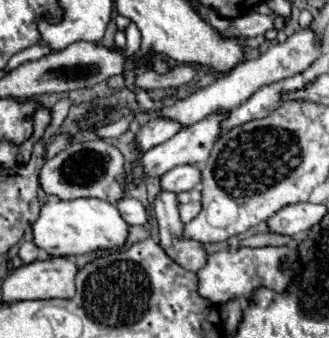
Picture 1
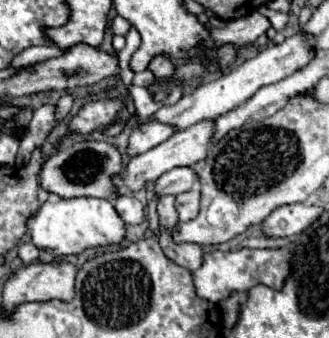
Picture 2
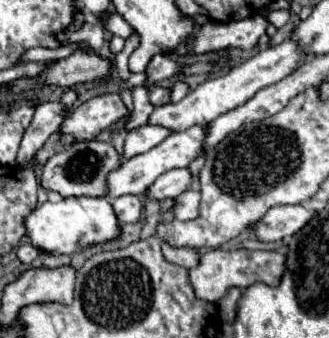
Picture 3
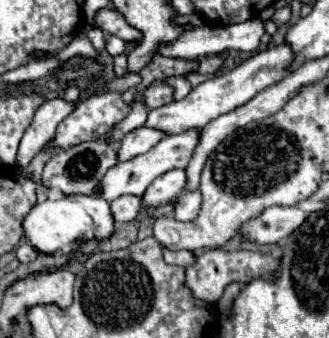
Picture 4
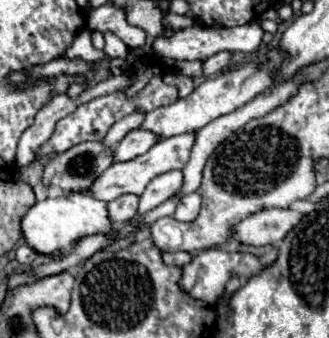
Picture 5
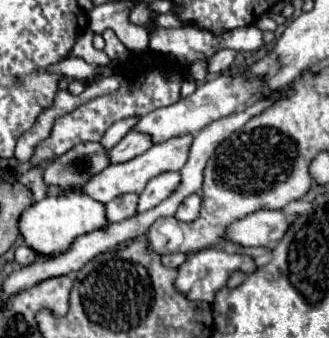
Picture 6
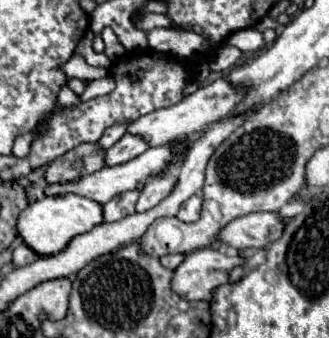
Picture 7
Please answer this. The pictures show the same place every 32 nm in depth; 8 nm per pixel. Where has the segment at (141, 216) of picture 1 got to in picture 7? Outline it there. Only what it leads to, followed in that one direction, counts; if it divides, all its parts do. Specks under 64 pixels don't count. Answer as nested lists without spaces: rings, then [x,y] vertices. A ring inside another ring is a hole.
[[[140,190],[122,192],[120,196],[114,196],[108,204],[102,206],[104,222],[116,222],[116,220],[122,220],[124,216],[130,216],[134,212],[138,196],[140,196]]]

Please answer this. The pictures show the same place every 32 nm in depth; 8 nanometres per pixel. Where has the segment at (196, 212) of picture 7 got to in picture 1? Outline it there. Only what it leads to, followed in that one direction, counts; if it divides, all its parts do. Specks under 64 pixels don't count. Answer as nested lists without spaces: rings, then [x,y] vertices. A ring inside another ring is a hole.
[[[198,188],[178,194],[178,210],[180,210],[180,220],[182,222],[188,222],[188,220],[196,218],[200,208],[202,208],[202,204],[200,204],[200,190]]]

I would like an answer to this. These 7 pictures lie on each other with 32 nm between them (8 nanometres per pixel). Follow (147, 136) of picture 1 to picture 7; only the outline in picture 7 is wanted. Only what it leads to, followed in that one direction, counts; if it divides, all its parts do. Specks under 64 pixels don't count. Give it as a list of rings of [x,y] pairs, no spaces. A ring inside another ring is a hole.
[[[126,134],[110,150],[106,150],[104,160],[106,160],[106,166],[118,166],[140,156],[144,150],[148,150],[148,144],[140,136]]]

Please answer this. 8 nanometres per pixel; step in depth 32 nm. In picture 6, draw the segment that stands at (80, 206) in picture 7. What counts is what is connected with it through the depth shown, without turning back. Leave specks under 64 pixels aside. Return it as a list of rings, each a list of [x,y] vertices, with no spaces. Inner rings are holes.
[[[49,186],[49,194],[44,200],[34,202],[28,210],[24,210],[20,216],[20,222],[18,222],[24,242],[32,250],[36,250],[38,254],[44,254],[44,256],[54,256],[54,254],[66,252],[78,236],[88,234],[88,232],[102,228],[102,226],[106,226],[104,204],[92,200],[86,194],[64,191],[55,186]]]

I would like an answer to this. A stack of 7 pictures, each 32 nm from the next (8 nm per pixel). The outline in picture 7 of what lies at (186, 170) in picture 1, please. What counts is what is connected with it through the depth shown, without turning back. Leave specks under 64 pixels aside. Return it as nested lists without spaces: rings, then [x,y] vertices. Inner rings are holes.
[[[172,172],[162,174],[158,178],[150,178],[146,182],[146,186],[142,188],[142,194],[140,194],[138,202],[136,202],[136,210],[146,212],[148,208],[154,208],[160,200],[164,200],[170,194],[174,184],[176,184],[176,176]]]

